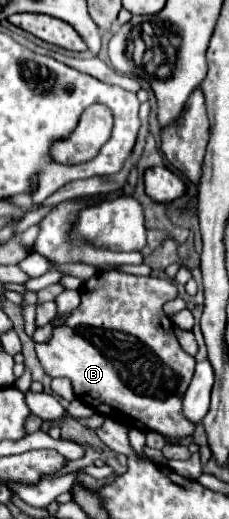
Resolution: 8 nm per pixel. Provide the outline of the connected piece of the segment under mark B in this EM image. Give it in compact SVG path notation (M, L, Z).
M116 270L96 272L80 288L80 306L64 324L52 330L48 342L36 344L36 354L44 372L50 378L68 378L78 400L90 404L102 416L118 420L126 428L152 430L162 434L168 442L190 436L194 426L182 416L182 396L192 380L196 360L182 350L174 334L174 324L162 310L162 306L176 296L178 288L170 278L132 276Z

